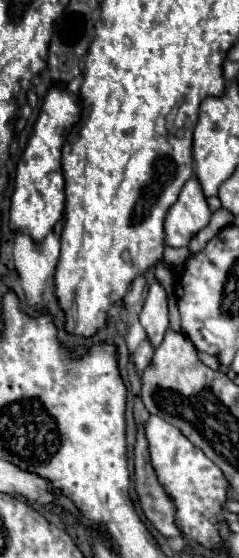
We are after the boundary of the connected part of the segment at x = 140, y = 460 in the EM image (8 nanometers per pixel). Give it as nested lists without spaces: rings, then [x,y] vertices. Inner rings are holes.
[[[144,424],[138,426],[138,438],[134,448],[134,468],[136,468],[136,494],[140,506],[148,520],[164,538],[182,536],[180,526],[176,524],[176,506],[172,496],[162,488],[156,478],[156,472],[150,464],[148,440],[144,436]],[[172,508],[172,510],[170,510]]]

